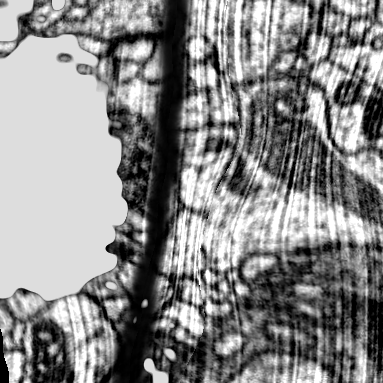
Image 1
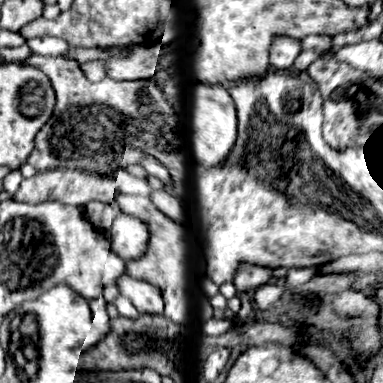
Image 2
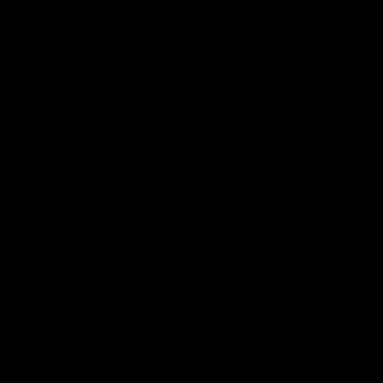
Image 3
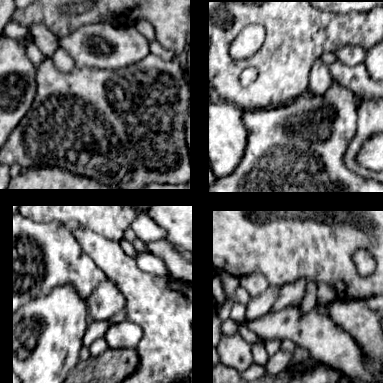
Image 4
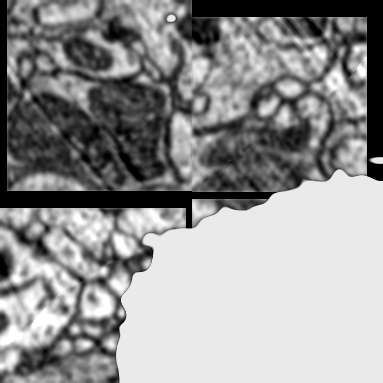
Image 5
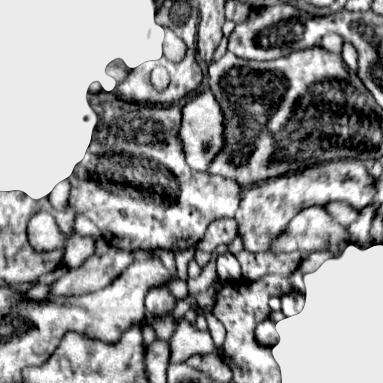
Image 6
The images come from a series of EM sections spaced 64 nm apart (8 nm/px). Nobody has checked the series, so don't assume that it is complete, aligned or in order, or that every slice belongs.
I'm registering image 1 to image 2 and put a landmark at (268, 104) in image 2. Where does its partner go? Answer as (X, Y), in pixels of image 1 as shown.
(267, 103)

